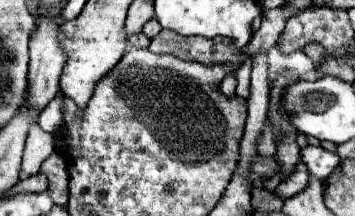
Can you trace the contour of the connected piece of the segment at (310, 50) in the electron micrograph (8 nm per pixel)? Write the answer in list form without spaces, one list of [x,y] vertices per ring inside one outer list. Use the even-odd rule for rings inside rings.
[[[309,43],[309,45],[303,49],[303,53],[305,53],[311,61],[315,61],[315,65],[321,65],[323,59],[325,59],[325,49],[323,49],[321,45],[317,45],[317,43]]]

